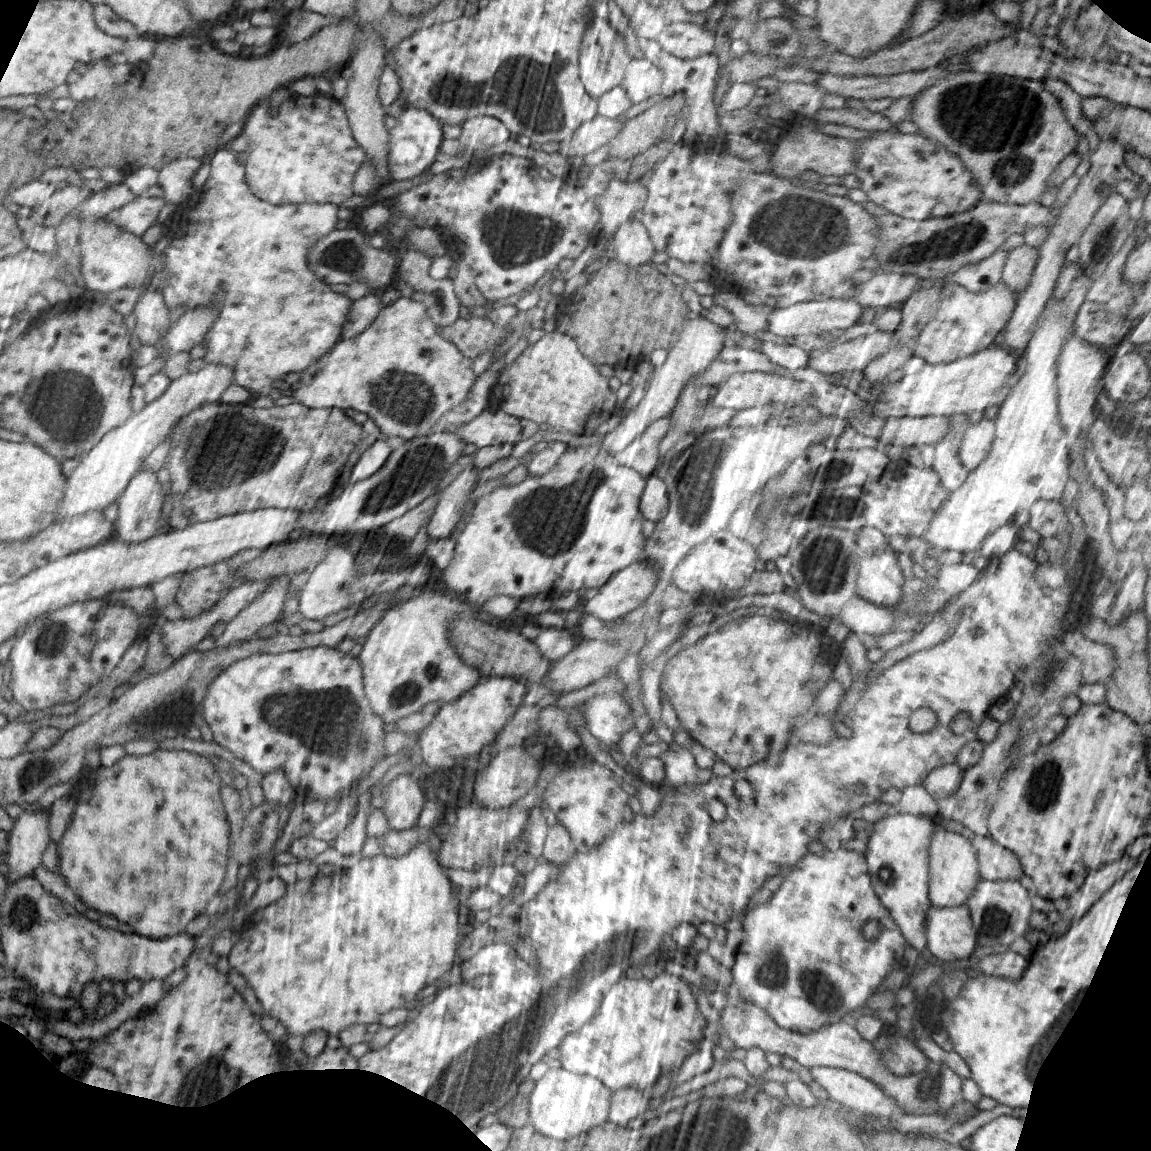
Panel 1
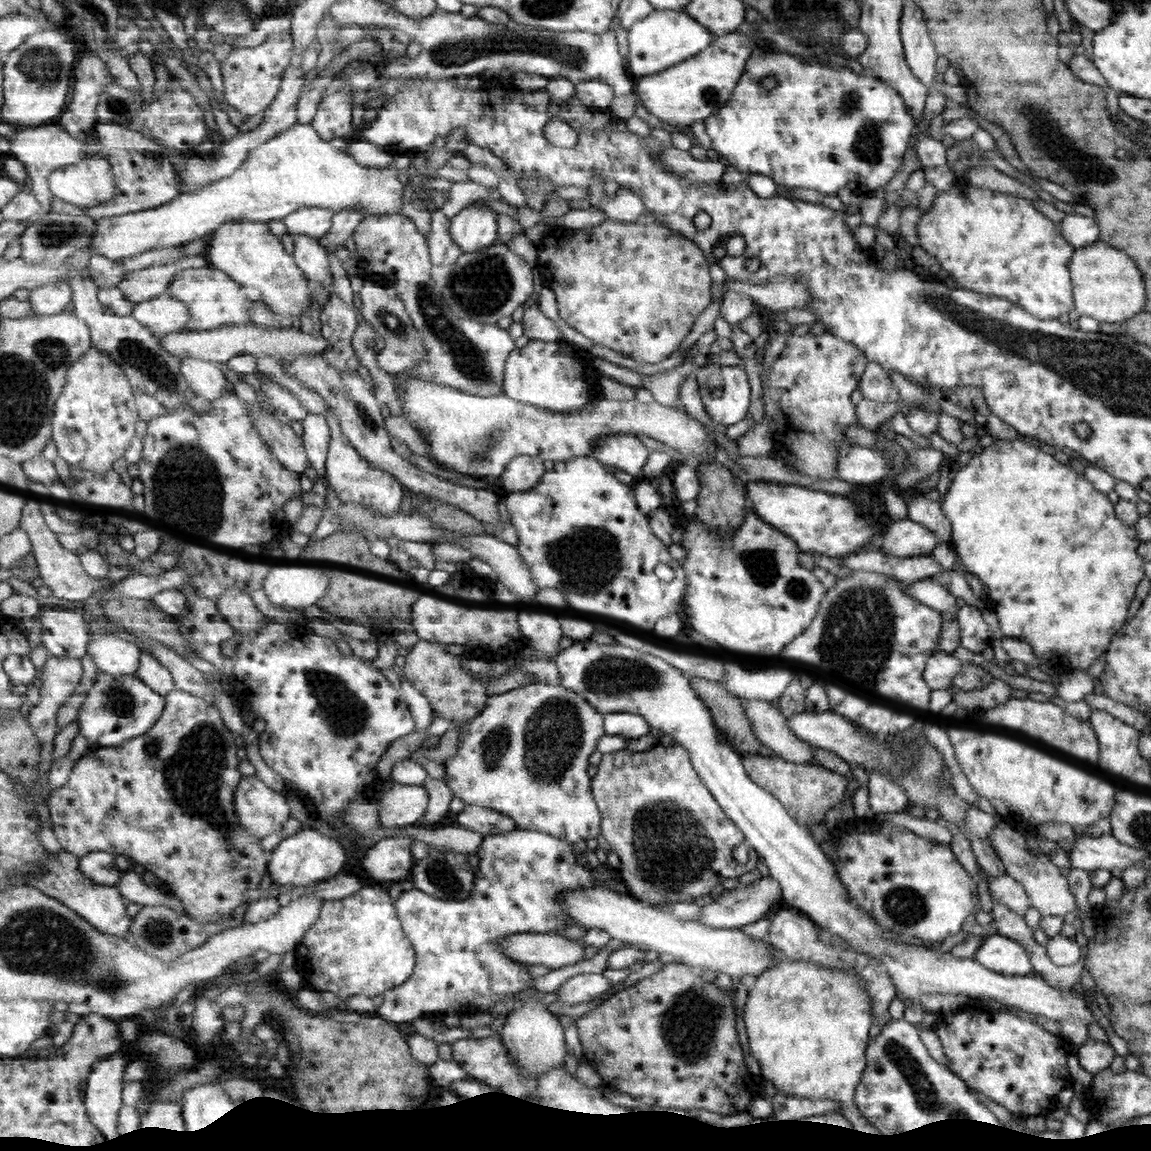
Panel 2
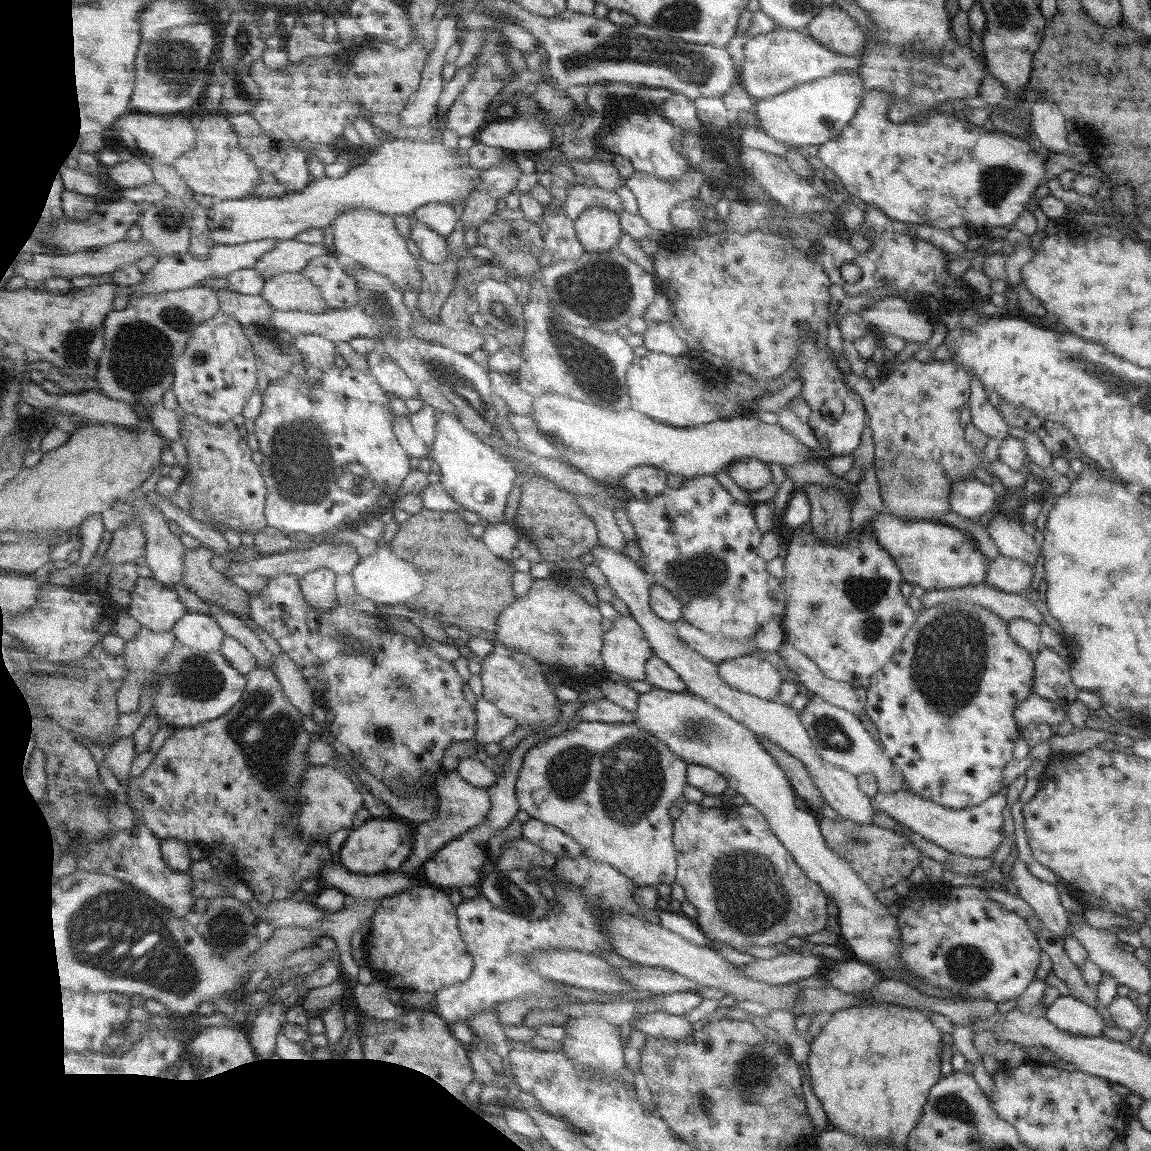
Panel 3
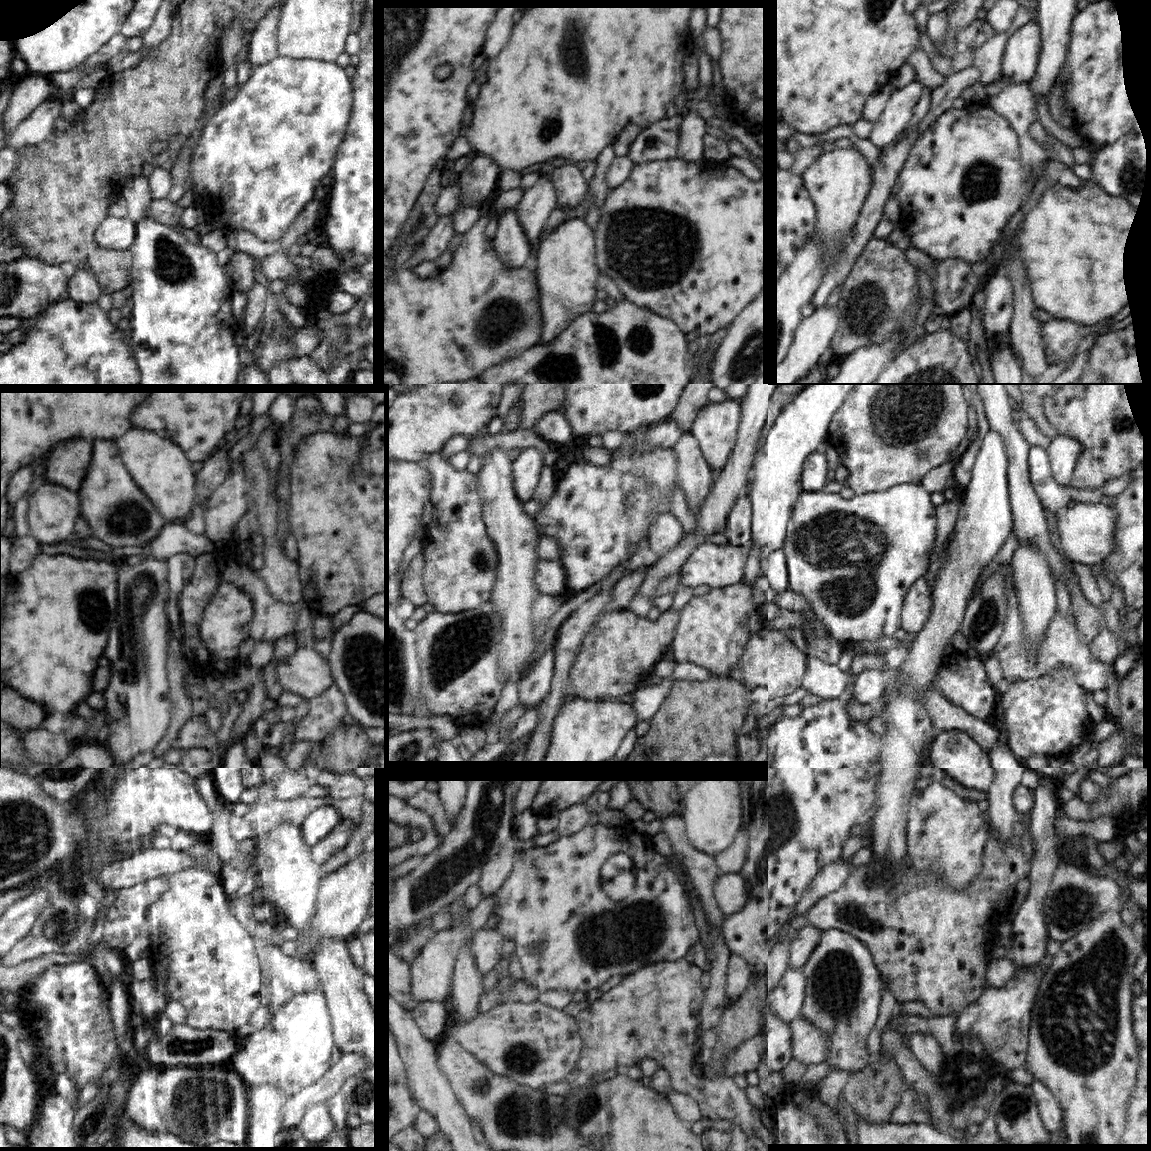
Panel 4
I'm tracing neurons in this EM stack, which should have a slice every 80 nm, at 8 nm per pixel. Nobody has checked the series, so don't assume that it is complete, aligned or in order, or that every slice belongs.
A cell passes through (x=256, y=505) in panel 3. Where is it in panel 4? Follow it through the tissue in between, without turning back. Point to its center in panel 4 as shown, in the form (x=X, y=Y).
(x=656, y=1011)

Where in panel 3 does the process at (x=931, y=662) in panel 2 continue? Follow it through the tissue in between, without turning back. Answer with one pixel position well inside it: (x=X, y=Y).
(x=1033, y=709)

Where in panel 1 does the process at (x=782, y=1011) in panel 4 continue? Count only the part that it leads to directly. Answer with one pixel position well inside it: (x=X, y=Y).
(x=639, y=81)

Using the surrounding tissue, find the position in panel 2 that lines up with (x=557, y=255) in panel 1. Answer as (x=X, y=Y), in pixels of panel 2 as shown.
(x=338, y=666)

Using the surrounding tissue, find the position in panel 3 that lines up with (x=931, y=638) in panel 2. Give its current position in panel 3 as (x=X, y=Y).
(x=1014, y=680)

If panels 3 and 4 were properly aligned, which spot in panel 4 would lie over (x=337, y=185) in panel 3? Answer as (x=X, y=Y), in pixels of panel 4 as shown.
(x=300, y=930)

